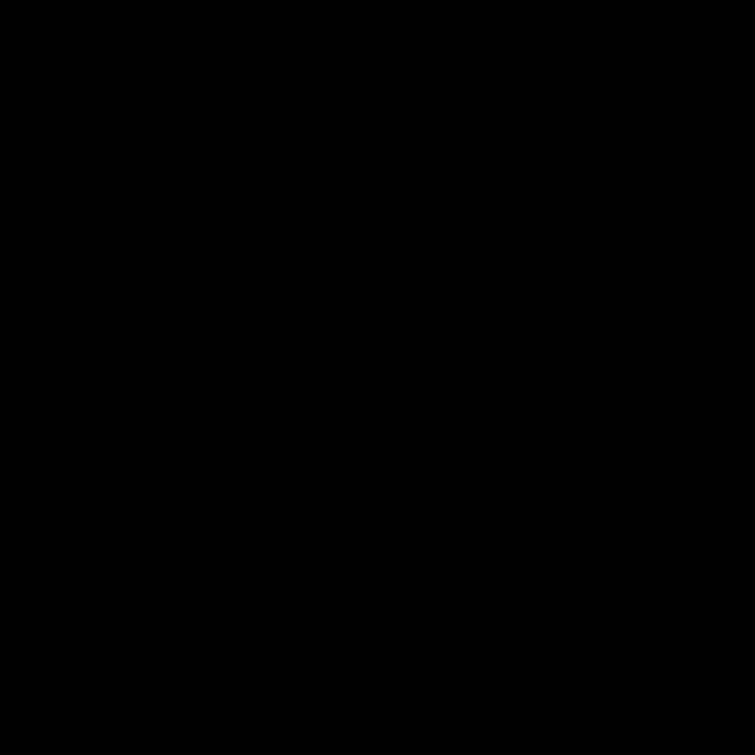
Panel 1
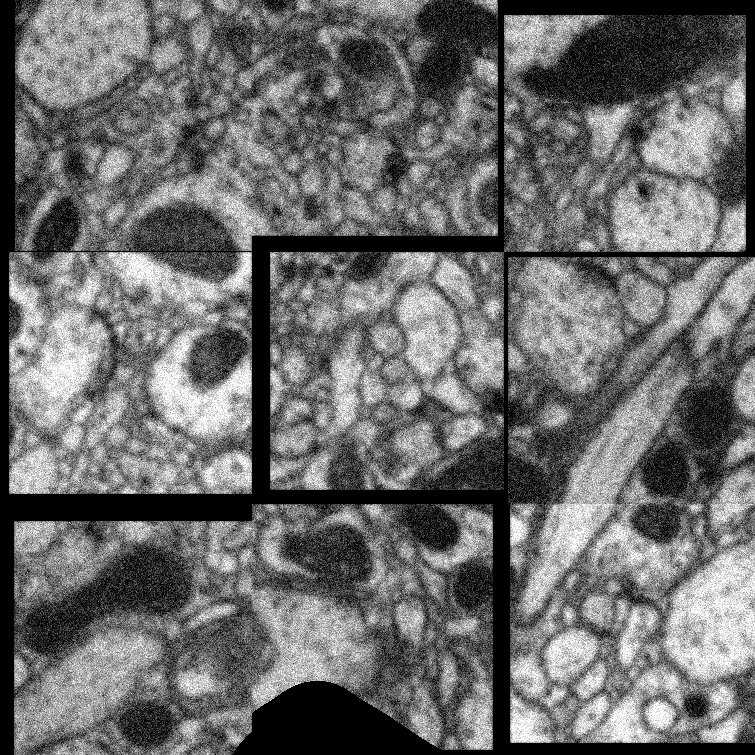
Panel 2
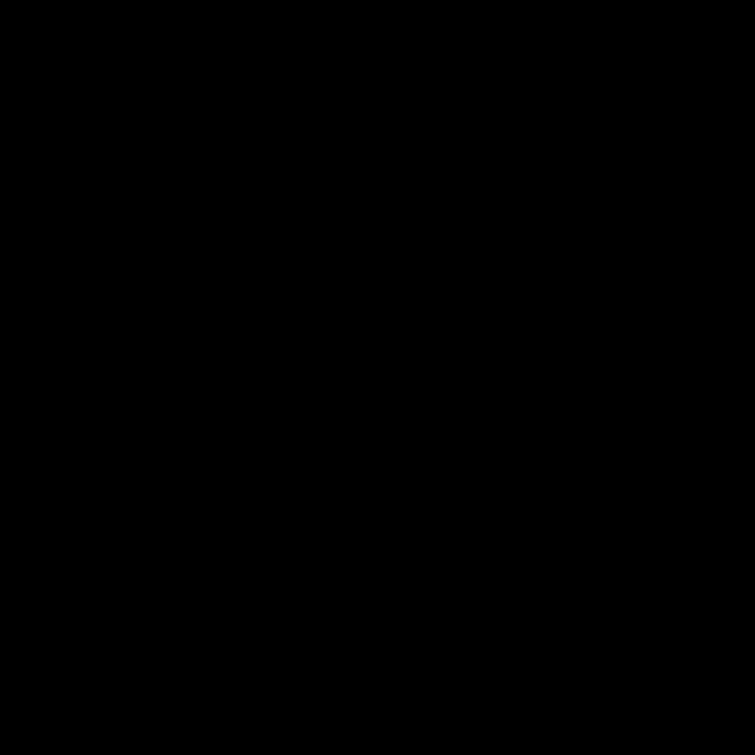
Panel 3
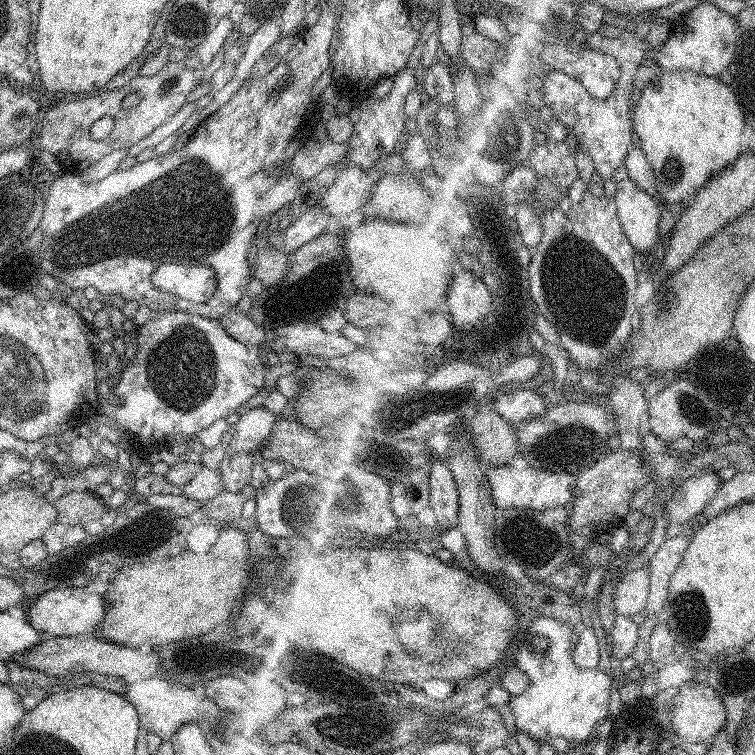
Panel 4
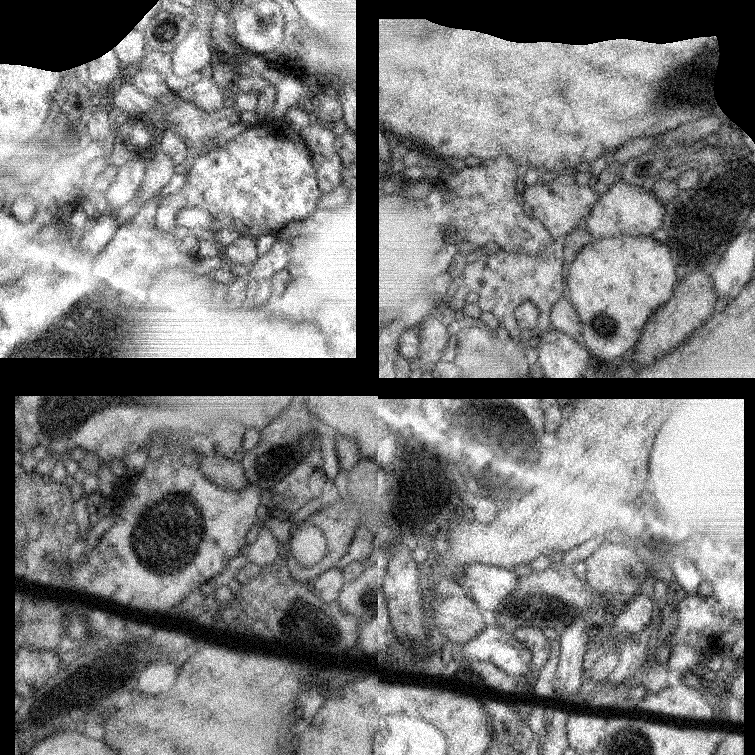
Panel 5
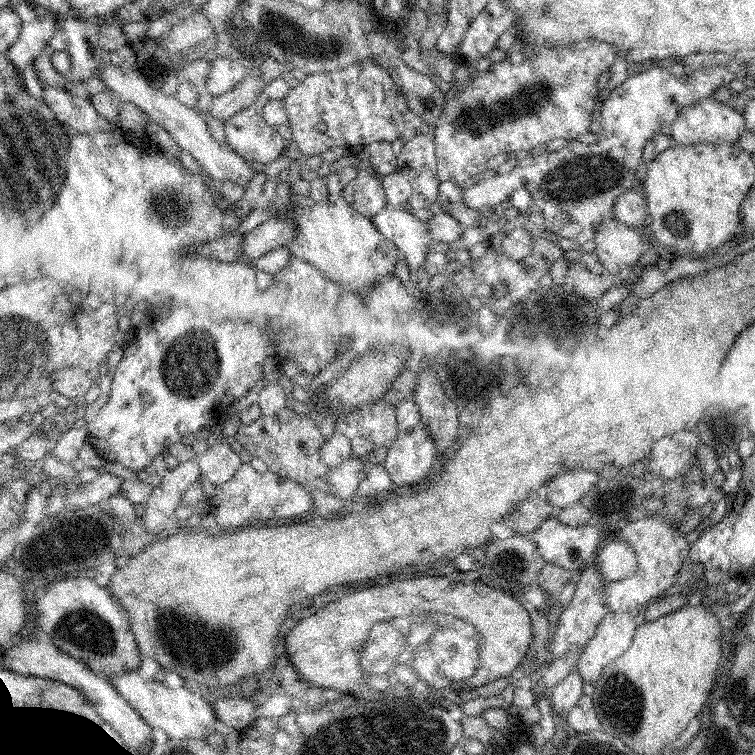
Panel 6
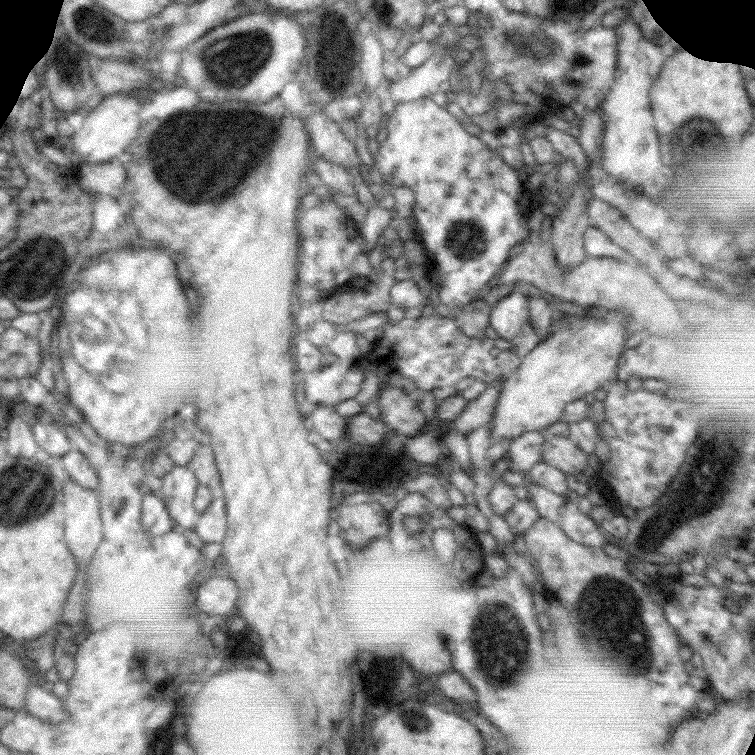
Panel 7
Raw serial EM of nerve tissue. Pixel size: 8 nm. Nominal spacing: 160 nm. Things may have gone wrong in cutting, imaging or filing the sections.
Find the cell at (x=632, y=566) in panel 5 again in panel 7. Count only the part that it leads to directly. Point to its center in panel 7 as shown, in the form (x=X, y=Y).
(x=215, y=595)

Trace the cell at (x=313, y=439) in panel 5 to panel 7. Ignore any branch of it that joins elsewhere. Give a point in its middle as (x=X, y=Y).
(x=472, y=320)

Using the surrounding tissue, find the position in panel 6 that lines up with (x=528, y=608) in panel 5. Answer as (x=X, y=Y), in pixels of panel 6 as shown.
(x=580, y=497)

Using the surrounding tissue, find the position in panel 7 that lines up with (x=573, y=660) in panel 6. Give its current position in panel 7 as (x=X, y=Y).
(x=77, y=456)

